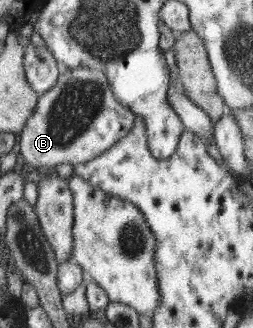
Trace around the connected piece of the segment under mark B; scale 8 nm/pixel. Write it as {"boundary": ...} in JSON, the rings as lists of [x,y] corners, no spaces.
{"boundary":[[[87,66],[69,68],[60,74],[59,80],[48,92],[39,95],[33,115],[20,131],[19,150],[30,170],[65,163],[76,166],[95,160],[97,156],[107,152],[117,141],[129,135],[133,127],[136,127],[136,115],[115,96],[111,82],[103,72]]]}

